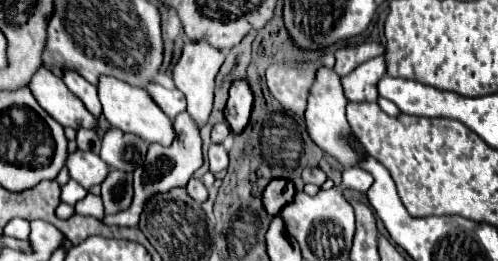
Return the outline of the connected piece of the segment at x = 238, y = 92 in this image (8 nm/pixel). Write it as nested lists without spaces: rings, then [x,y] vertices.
[[[247,79],[233,81],[229,91],[229,101],[225,107],[225,119],[235,133],[239,133],[247,125],[251,107],[253,107],[253,91]]]

